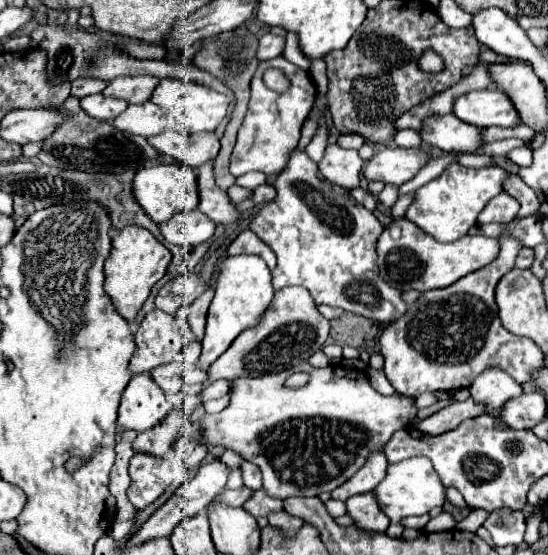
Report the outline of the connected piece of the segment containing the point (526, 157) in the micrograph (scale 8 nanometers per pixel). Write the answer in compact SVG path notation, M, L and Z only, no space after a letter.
M524 146L524 148L514 148L514 150L508 154L508 158L510 158L514 164L518 164L520 168L522 168L522 166L530 166L530 164L532 164L532 150L530 150L528 146Z

